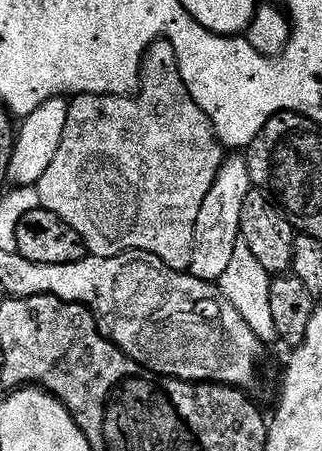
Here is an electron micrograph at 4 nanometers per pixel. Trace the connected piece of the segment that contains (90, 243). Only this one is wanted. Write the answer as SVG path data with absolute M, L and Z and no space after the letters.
M158 39L152 43L145 53L145 60L141 63L141 86L134 95L79 95L69 104L67 113L67 129L63 129L63 142L59 145L59 153L55 153L55 161L51 161L47 173L37 182L36 189L39 193L41 206L46 207L51 213L63 217L79 237L83 237L85 249L89 255L99 257L115 257L116 255L126 255L128 251L146 251L159 261L163 261L171 269L176 271L189 271L191 257L193 256L193 238L195 237L195 225L199 221L199 209L203 209L203 201L207 201L207 193L211 193L211 185L215 185L217 175L221 172L221 166L225 164L227 158L226 148L213 131L211 121L199 105L191 97L183 77L179 73L179 61L175 49L169 40Z

